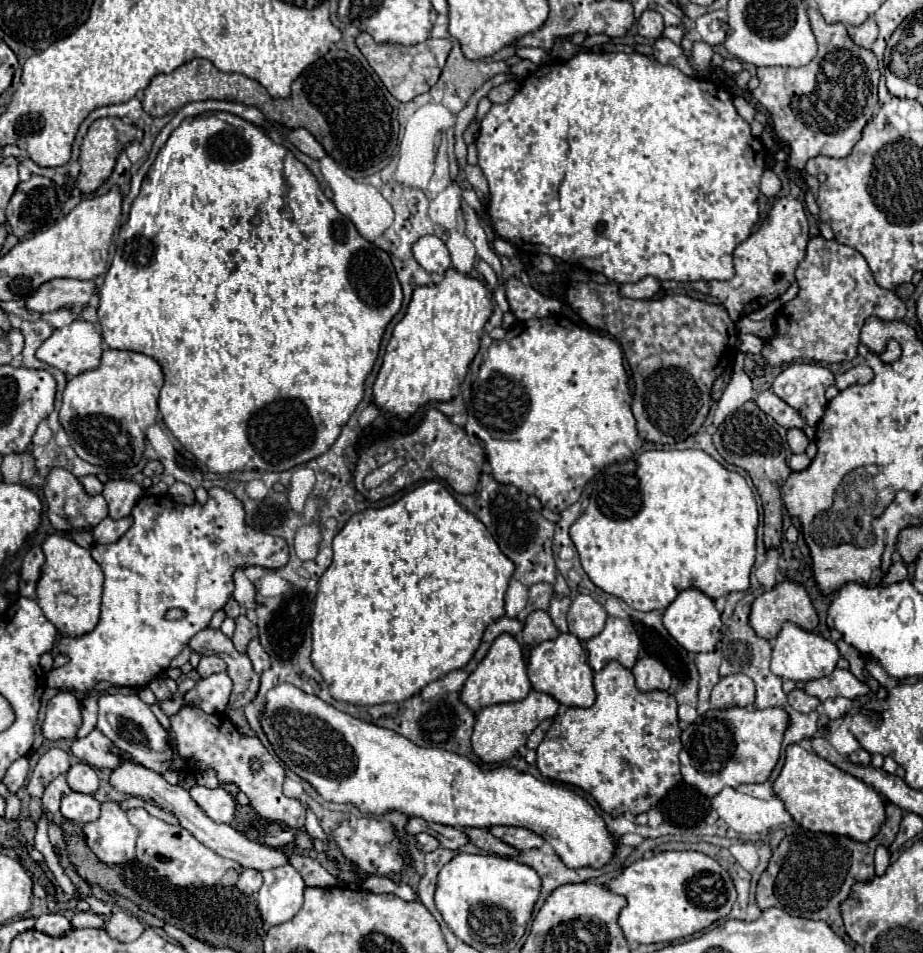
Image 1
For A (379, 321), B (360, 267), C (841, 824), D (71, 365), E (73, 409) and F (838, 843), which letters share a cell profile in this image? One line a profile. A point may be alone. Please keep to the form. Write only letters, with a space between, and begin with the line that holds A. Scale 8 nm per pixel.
A B
C
D
E
F

